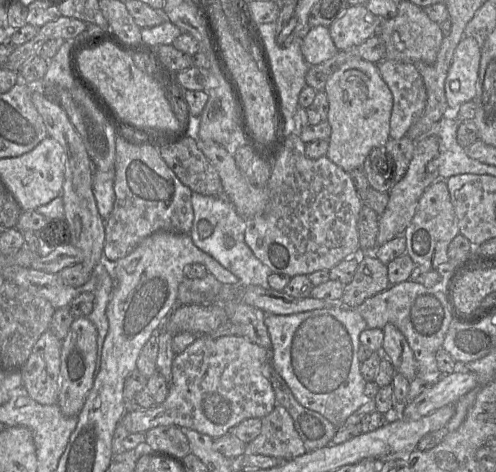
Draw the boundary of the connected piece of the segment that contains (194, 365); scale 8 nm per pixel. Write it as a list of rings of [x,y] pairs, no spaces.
[[[197,335],[196,340],[183,352],[177,354],[172,364],[172,382],[164,402],[146,411],[128,411],[123,424],[130,433],[147,433],[157,426],[176,426],[219,438],[249,418],[263,418],[277,405],[276,396],[269,381],[270,350],[267,350],[240,335],[212,338]]]

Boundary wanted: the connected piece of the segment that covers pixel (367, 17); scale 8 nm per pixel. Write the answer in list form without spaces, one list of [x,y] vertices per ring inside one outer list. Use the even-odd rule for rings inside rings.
[[[351,5],[345,14],[329,26],[338,50],[346,50],[378,34],[382,19],[364,5]]]

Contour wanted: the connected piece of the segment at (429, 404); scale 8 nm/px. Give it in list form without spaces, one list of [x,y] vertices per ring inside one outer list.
[[[468,371],[443,375],[433,387],[422,392],[407,405],[402,418],[408,421],[419,420],[448,404],[455,404],[478,386],[478,378]]]

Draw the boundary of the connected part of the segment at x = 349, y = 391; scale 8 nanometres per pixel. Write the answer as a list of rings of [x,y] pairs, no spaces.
[[[333,306],[290,315],[266,314],[264,323],[272,343],[271,364],[302,406],[318,412],[336,427],[340,427],[369,399],[364,393],[366,381],[361,374],[362,362],[358,357],[361,345],[359,336],[368,327],[357,309]]]

